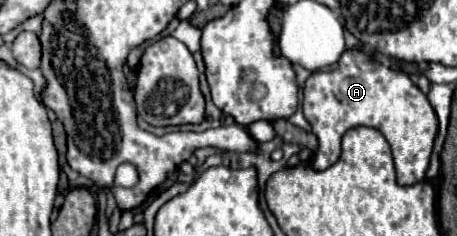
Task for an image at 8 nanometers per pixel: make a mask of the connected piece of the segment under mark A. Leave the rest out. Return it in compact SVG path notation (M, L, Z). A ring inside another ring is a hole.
M346 50L336 70L310 74L304 86L302 108L312 132L318 136L318 150L310 164L314 170L326 170L340 158L340 142L346 130L372 126L390 142L398 184L416 184L426 178L434 138L438 134L438 116L426 94L422 94L408 74L372 62L360 50Z

